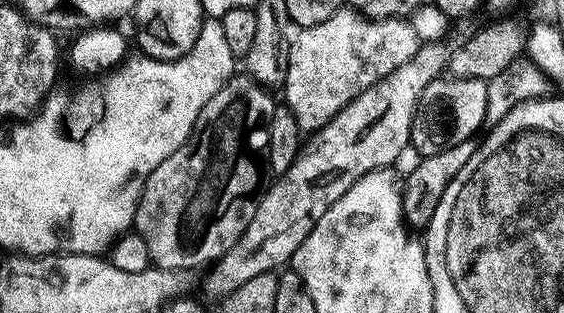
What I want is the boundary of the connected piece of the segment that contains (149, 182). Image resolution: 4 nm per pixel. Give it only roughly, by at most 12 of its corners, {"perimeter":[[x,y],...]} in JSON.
{"perimeter":[[234,75],[155,167],[133,225],[168,271],[255,216],[272,92]]}

